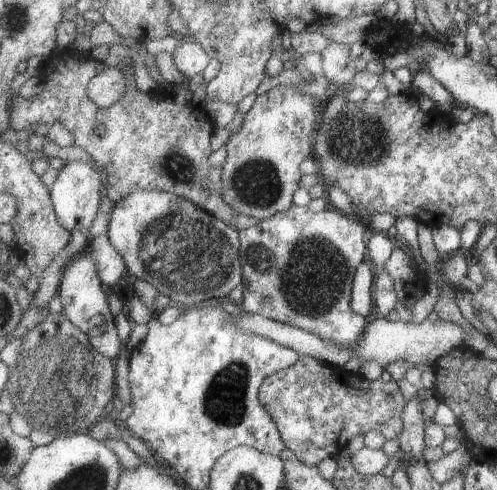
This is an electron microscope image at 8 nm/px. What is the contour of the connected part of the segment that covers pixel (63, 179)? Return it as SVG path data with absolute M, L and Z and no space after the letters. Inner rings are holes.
M94 161L66 163L59 173L58 180L51 188L52 200L59 221L72 233L85 232L89 235L90 229L99 215L99 205L101 205L103 194L98 192L100 179L99 173L95 171L96 167L97 164Z

